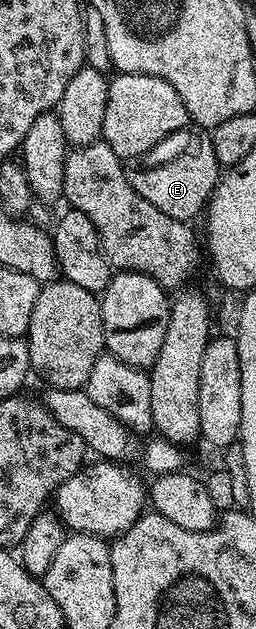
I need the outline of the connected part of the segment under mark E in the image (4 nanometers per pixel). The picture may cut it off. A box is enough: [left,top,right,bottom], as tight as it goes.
[129,132,221,223]

